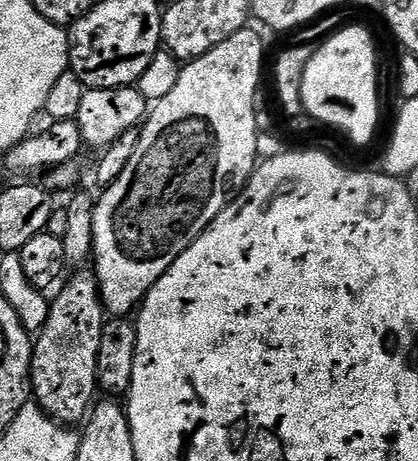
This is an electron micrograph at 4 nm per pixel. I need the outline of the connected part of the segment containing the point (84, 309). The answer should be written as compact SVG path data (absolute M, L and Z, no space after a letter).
M88 270L77 271L80 273L59 289L61 292L56 300L54 296L44 329L35 337L32 350L32 392L35 403L53 420L68 426L75 425L75 420L83 421L91 413L97 399L99 348L106 323L100 282L91 271L84 271Z

